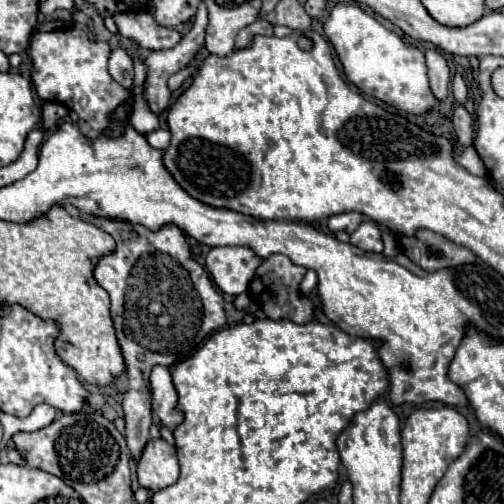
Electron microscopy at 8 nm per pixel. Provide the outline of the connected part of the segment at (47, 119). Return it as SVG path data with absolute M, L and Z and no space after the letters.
M45 103L43 105L43 125L49 129L53 123L63 119L67 115L67 107L61 103Z

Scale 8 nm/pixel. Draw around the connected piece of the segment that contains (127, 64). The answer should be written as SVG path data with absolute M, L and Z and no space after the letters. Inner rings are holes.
M113 49L109 57L109 73L121 87L125 89L133 87L133 63L123 49Z

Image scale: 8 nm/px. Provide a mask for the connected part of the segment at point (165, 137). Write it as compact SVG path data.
M157 129L157 131L151 131L151 133L145 133L145 139L153 149L161 149L163 151L169 145L169 131Z

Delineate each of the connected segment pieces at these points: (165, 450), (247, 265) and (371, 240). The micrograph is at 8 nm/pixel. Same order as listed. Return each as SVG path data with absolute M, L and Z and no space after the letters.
M161 437L149 439L137 461L139 485L153 493L173 485L177 477L179 477L179 465L175 447Z
M213 247L205 257L215 285L227 295L247 291L259 261L257 253L249 247Z
M363 221L357 227L357 231L351 235L351 243L359 249L381 253L383 251L383 241L381 241L379 225L375 221Z

